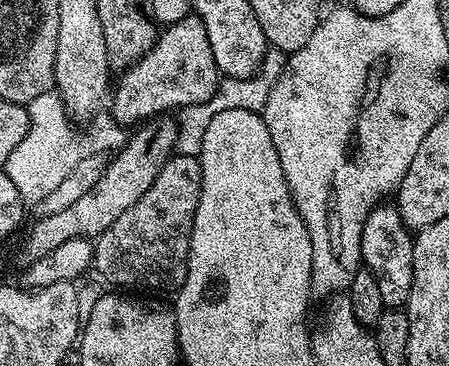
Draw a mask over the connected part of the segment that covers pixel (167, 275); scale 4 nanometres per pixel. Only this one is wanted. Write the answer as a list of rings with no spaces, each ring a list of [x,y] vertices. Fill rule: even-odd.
[[[181,153],[169,157],[162,171],[158,171],[158,179],[150,183],[150,191],[95,238],[95,272],[100,272],[112,284],[109,286],[124,291],[149,289],[152,293],[164,293],[167,289],[179,290],[186,279],[192,224],[201,191],[199,157]]]

